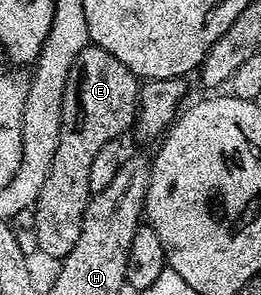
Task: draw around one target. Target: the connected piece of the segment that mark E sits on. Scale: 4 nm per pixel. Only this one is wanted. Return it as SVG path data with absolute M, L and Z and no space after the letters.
M92 44L85 46L67 76L61 105L59 144L47 180L31 208L37 229L37 249L49 258L60 260L69 255L79 240L81 221L89 203L91 162L109 141L132 131L137 121L139 79L119 64L111 52Z

